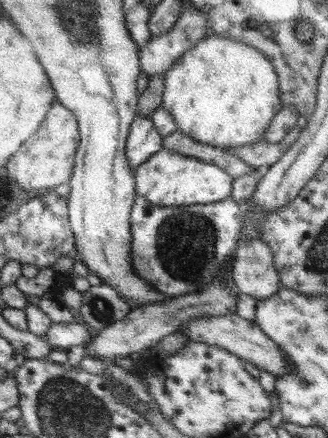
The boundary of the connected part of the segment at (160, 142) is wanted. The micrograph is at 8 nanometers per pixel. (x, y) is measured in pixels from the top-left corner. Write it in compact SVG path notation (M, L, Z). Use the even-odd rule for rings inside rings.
M138 115L131 125L126 146L126 157L134 173L140 165L162 149L164 149L164 137L158 133L154 121L150 117Z

